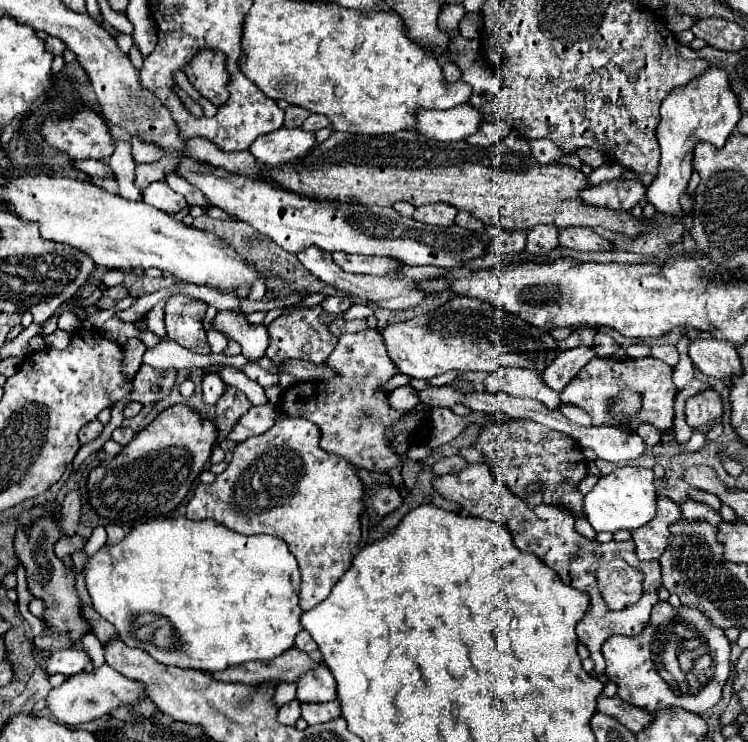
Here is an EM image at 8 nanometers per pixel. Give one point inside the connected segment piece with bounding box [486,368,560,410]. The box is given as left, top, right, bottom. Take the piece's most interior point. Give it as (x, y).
(518, 382)

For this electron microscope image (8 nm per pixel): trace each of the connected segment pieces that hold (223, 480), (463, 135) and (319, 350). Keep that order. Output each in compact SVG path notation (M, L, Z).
M280 416L276 424L260 436L244 440L236 446L234 458L228 468L216 476L212 484L200 484L188 502L186 518L190 520L214 520L232 528L234 532L254 536L272 534L282 538L290 552L296 556L298 564L306 574L302 574L300 584L300 606L302 610L312 610L316 604L328 598L332 586L346 572L352 562L352 548L360 542L360 512L362 512L362 482L356 476L356 468L336 456L324 452L320 446L320 430L316 424L302 418Z
M462 104L450 110L418 110L416 128L434 140L458 142L476 134L480 124L480 112L470 104Z
M320 306L290 310L286 316L280 316L268 325L269 346L265 355L274 362L282 362L286 358L298 358L312 364L326 362L330 352L336 348L336 338L328 332L328 324L332 320L334 316L324 312Z

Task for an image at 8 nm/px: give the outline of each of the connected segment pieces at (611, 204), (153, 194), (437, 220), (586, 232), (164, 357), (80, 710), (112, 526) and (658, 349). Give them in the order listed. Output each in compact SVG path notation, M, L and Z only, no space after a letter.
M622 176L604 180L596 186L588 186L578 194L578 198L584 204L592 204L616 212L630 212L644 196L646 196L646 186L640 182L640 178L628 180Z
M152 182L144 192L144 202L158 208L158 210L164 210L166 214L176 214L180 212L184 206L186 206L186 200L182 194L174 192L166 182Z
M436 202L436 204L426 204L416 208L414 212L414 220L424 222L424 224L440 224L440 226L450 226L454 224L458 210L446 202Z
M564 228L560 232L560 246L576 252L612 252L614 244L598 236L592 228Z
M162 340L158 346L148 348L144 352L144 364L150 364L154 368L206 368L206 366L230 366L242 370L250 360L242 354L238 356L226 356L226 354L194 354L182 348L180 344L174 344L174 340Z
M102 664L100 668L94 668L94 672L80 672L80 674L68 676L62 686L54 688L46 696L46 710L60 724L78 726L78 724L102 718L102 716L110 714L114 708L134 706L140 700L148 700L146 684L142 684L138 680L128 680L124 674L116 672L112 666Z
M110 522L104 528L108 536L107 541L105 543L105 545L107 546L112 546L117 544L125 536L125 532L121 524L116 524L116 522Z
M664 344L664 346L652 346L650 352L652 352L654 358L666 362L668 366L676 366L678 364L678 350L676 350L676 346L668 346L668 344Z

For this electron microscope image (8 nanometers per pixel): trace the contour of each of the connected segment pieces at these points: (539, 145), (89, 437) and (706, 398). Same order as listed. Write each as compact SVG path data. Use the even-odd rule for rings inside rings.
M546 138L530 140L530 150L532 150L532 156L540 164L552 164L558 156L562 156L562 150L558 146L550 144L550 140L546 140Z
M92 420L92 422L88 422L82 430L80 430L80 444L88 444L88 442L92 442L94 438L98 438L100 436L100 432L102 432L102 424L100 424L100 420Z
M706 390L686 400L686 422L690 428L708 426L714 420L720 420L722 412L722 398L716 390Z

